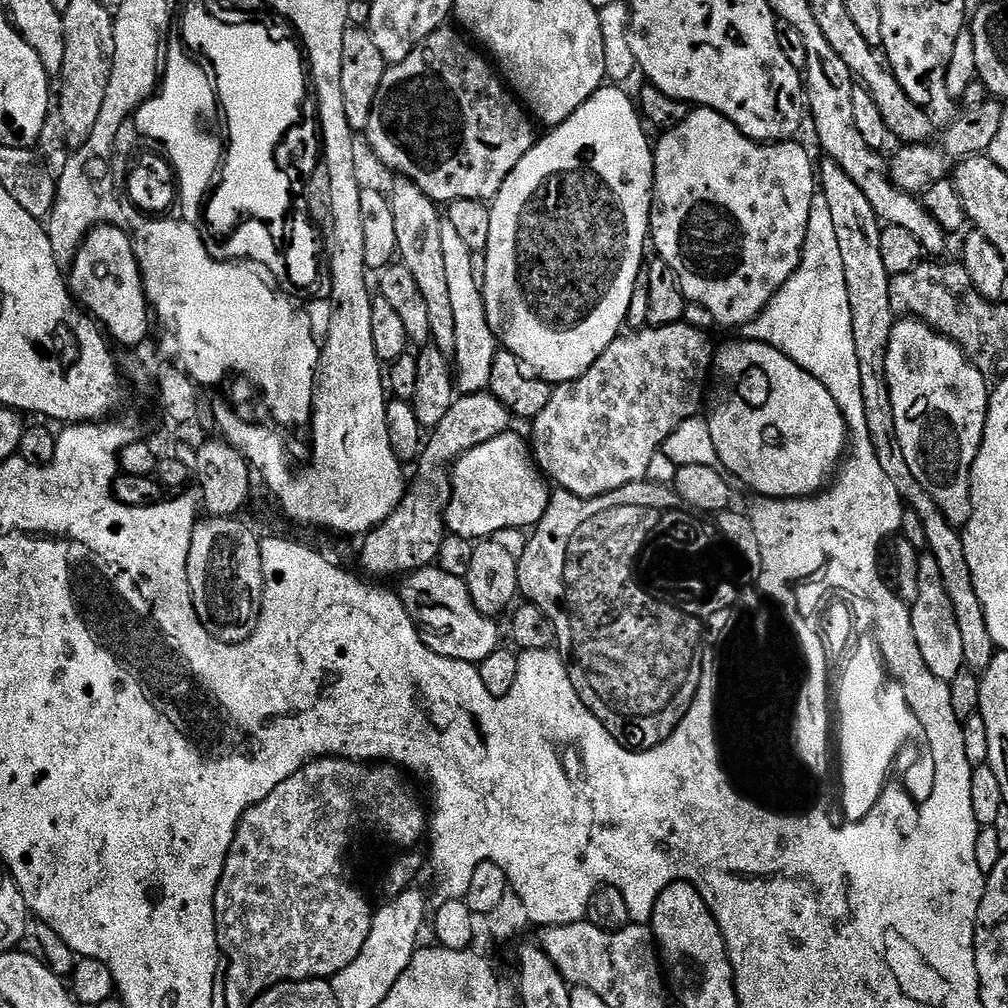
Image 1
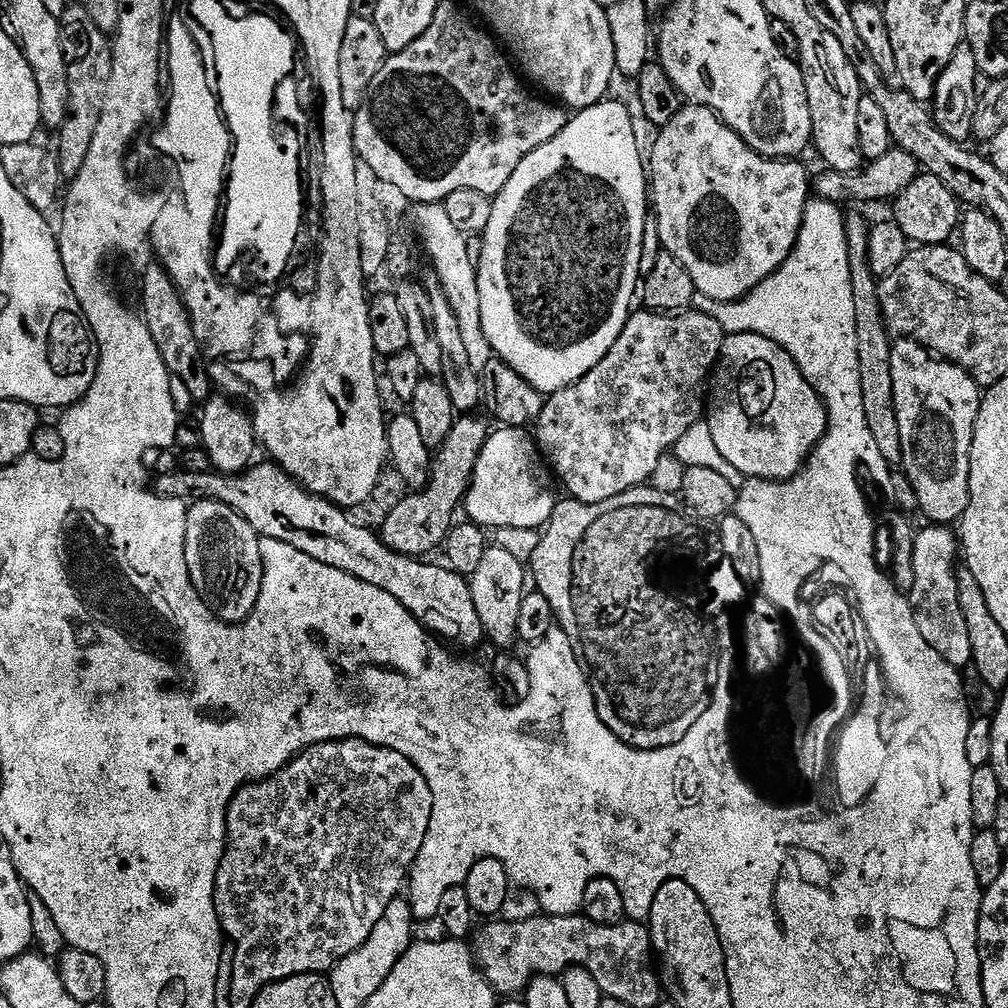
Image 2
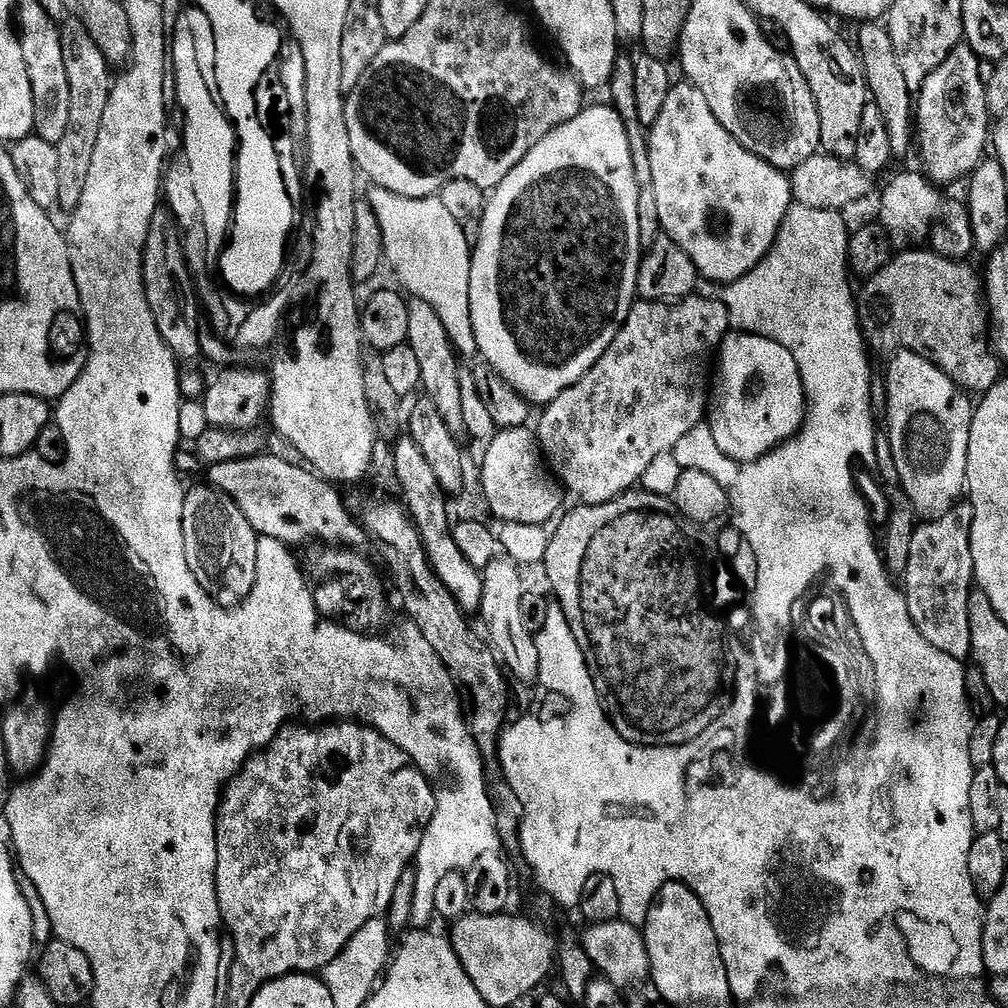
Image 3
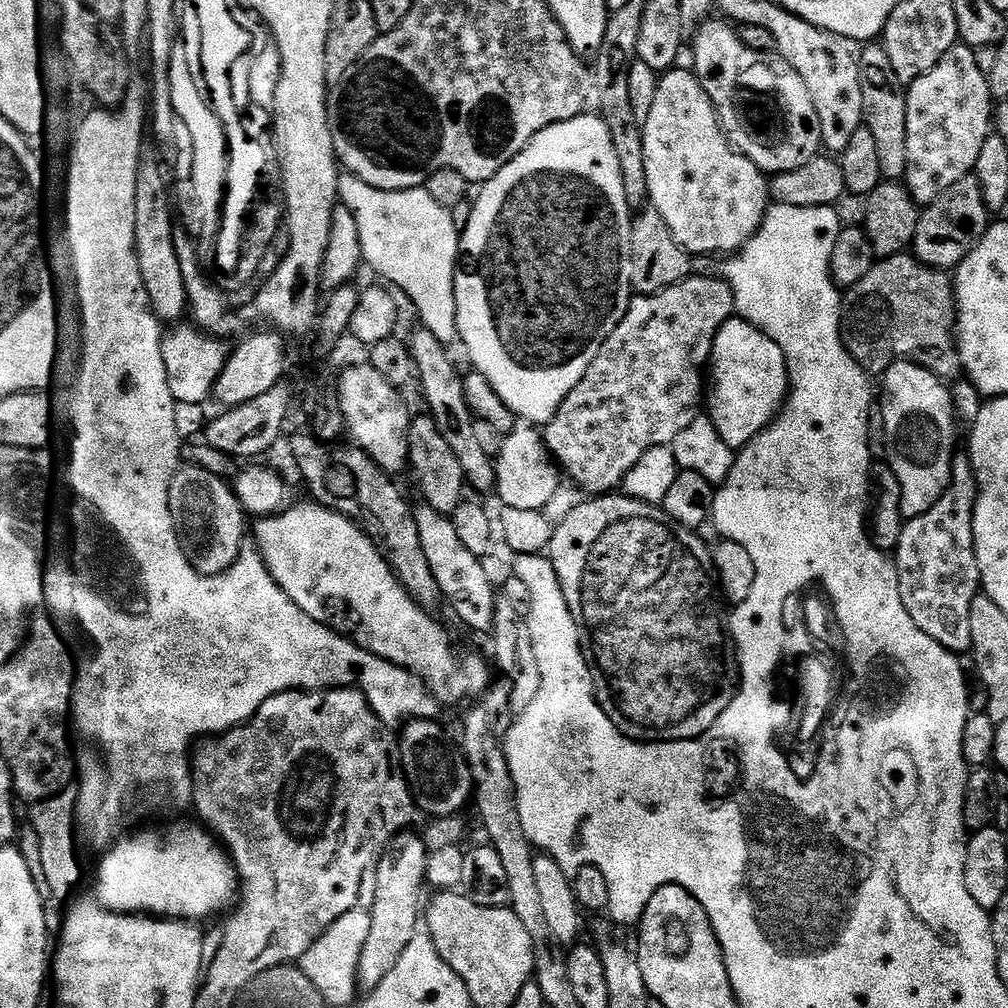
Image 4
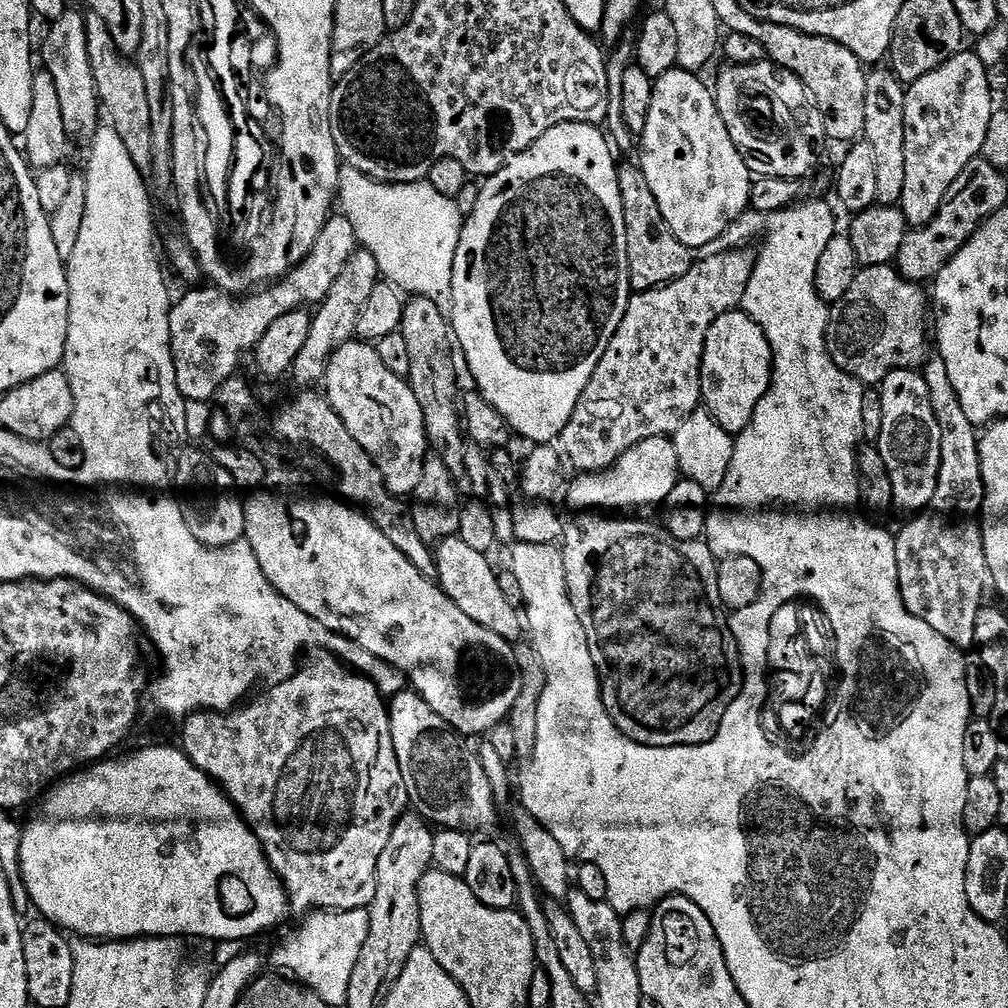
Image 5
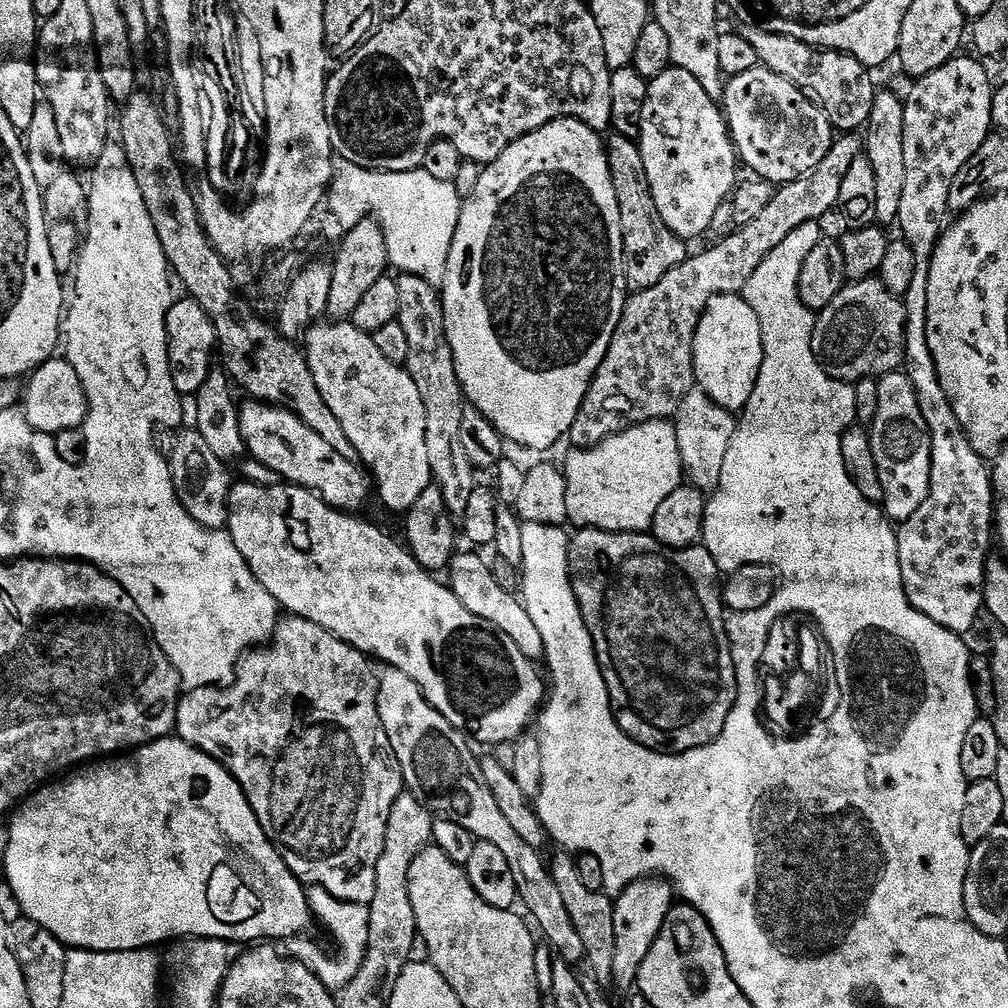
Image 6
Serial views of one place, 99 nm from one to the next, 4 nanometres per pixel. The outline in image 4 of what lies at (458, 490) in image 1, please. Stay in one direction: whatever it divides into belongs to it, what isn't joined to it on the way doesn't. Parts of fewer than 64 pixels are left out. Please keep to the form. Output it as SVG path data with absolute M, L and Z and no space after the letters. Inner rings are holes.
M520 426L515 432L504 436L504 446L496 462L495 491L500 492L500 500L516 514L536 514L556 496L560 488L562 472L552 458L544 437L535 427Z

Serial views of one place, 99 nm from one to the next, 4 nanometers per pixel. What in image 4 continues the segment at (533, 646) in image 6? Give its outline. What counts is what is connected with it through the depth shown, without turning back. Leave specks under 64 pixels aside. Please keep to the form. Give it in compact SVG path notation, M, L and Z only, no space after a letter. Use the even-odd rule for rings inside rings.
M422 504L415 509L418 522L419 537L422 538L423 550L427 561L434 570L435 580L439 584L448 606L452 606L461 622L476 632L491 633L495 627L497 596L483 566L485 564L478 556L466 550L454 529L454 524L447 516L432 507Z

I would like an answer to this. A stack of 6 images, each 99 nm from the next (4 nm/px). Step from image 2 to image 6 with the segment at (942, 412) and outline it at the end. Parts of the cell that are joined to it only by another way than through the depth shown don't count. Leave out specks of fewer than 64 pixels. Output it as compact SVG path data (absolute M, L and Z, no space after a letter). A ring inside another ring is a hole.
M900 370L888 372L877 379L878 408L870 425L868 437L882 484L885 516L893 522L903 522L926 502L930 490L930 438L928 427L918 406L916 391L908 376Z

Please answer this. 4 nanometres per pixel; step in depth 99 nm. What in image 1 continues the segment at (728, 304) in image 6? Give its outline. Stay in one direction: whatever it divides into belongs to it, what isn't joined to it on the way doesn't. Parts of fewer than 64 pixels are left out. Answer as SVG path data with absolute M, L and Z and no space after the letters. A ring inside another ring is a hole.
M737 340L737 344L724 344L721 348L719 345L715 349L710 369L706 419L720 464L733 477L746 482L746 486L753 493L756 491L760 498L803 500L805 496L825 491L850 444L848 423L842 410L838 410L838 402L830 398L830 390L826 390L818 378L799 368L777 348L759 344L757 340Z

